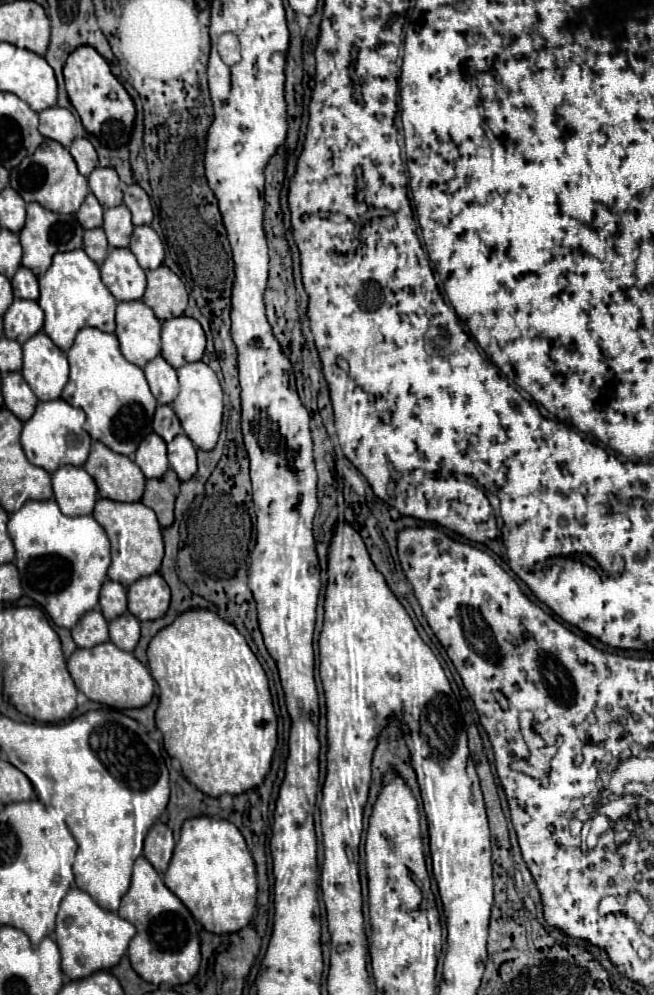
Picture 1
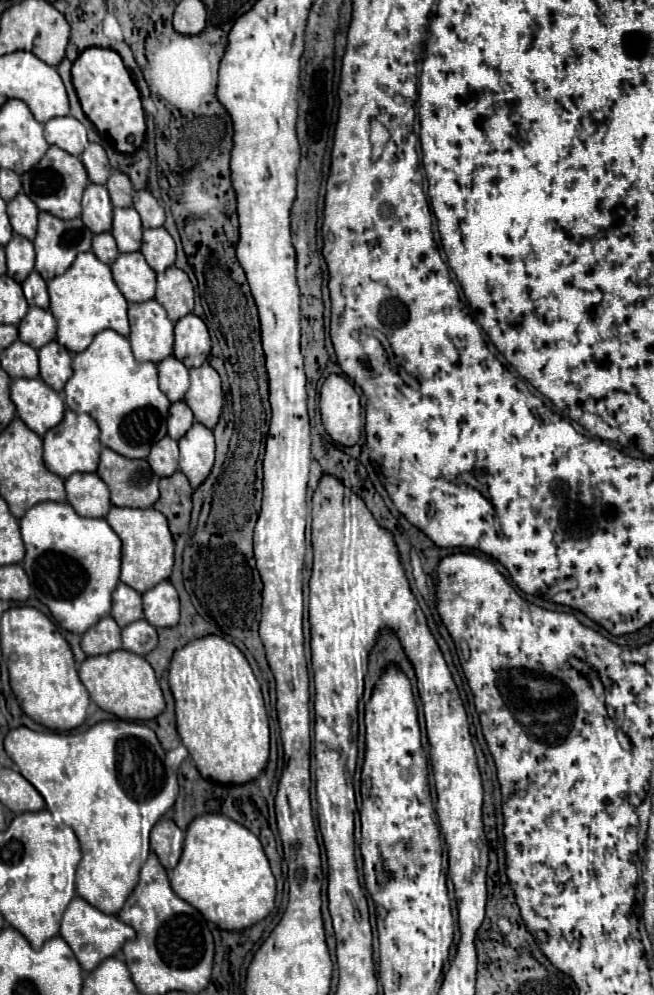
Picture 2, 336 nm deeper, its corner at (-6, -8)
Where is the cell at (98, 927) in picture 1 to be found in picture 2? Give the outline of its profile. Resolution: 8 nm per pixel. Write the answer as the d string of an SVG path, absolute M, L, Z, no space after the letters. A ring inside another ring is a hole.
M75 896L69 902L69 906L63 914L63 920L61 920L61 932L59 934L71 946L71 950L75 952L81 968L87 970L87 972L93 970L103 958L113 956L123 946L125 940L135 938L135 932L133 932L131 926L119 922L117 916L111 916L111 914L105 914L105 912L93 908L89 902L85 902L79 896Z

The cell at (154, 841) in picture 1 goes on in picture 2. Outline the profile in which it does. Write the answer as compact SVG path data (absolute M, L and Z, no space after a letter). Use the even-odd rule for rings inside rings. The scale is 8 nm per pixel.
M159 820L151 832L151 850L159 856L165 870L173 870L183 848L183 832L173 820Z

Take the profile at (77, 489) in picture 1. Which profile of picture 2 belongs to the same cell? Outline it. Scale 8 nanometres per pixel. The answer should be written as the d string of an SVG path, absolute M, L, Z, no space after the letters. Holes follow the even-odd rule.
M75 472L65 478L67 502L75 508L79 516L103 518L111 510L109 488L97 474Z

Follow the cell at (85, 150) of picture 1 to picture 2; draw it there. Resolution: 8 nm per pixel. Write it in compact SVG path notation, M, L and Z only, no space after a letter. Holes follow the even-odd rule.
M89 144L83 150L81 160L83 160L87 174L89 174L89 180L93 184L105 184L107 182L111 168L109 168L109 160L107 160L107 154L105 154L101 144Z

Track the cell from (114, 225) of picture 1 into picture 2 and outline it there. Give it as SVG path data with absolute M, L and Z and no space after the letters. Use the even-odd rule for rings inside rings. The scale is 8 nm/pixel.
M115 208L115 218L113 218L113 238L117 240L119 252L137 252L141 248L141 218L133 208Z

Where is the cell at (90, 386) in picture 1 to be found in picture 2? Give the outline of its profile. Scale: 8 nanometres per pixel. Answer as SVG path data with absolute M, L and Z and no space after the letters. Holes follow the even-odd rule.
M113 330L99 332L87 350L75 354L73 376L67 380L63 392L65 392L67 408L73 412L89 414L101 430L101 442L125 458L147 458L151 446L167 434L165 422L167 422L167 412L169 412L171 402L159 390L157 366L149 362L137 362L133 358L129 340Z

